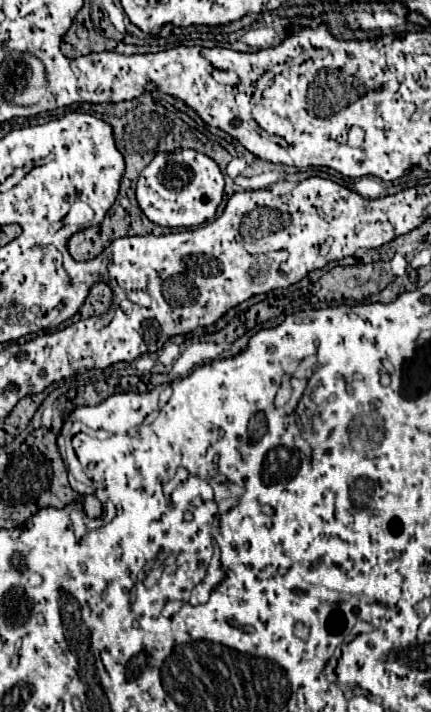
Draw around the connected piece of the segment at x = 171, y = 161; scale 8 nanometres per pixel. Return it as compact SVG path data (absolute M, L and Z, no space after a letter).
M195 150L159 152L139 174L137 202L143 214L159 226L191 228L215 216L215 210L223 198L223 186L223 174L209 156Z

